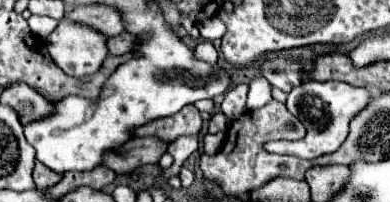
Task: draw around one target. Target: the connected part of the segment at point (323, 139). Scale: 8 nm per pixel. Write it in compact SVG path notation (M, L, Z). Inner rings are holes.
M305 81L299 87L295 87L287 95L287 109L305 125L307 135L301 141L275 141L263 145L265 151L275 151L283 155L295 155L301 159L315 159L327 153L333 153L339 149L339 145L345 141L349 133L349 121L359 113L367 103L371 101L371 95L363 87L353 87L349 83L341 81Z

